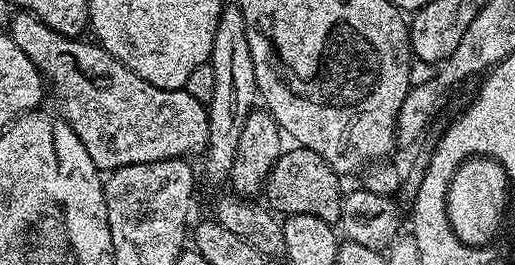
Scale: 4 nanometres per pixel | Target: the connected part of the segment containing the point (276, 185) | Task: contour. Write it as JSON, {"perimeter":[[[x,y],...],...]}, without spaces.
{"perimeter":[[[295,146],[281,152],[268,174],[264,186],[265,202],[271,210],[283,216],[316,216],[327,223],[337,224],[340,220],[343,203],[343,180],[333,167],[313,150]]]}

